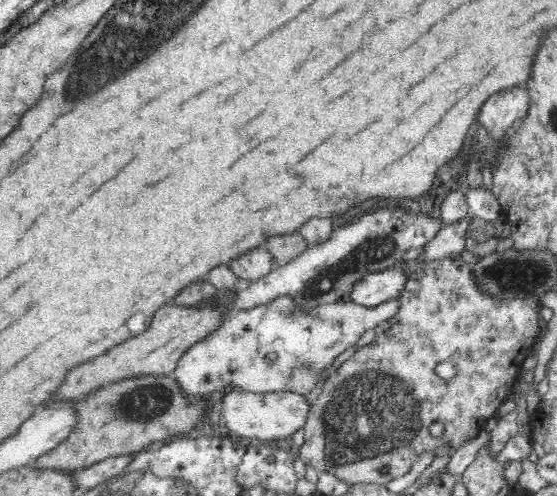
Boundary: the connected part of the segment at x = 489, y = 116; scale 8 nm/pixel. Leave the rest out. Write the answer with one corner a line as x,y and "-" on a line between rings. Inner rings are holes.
521,84
503,88
495,94
491,94
479,108
479,120
481,128
488,135
495,135
495,138
506,140
507,128
518,126
523,117
527,114
530,103
528,90

